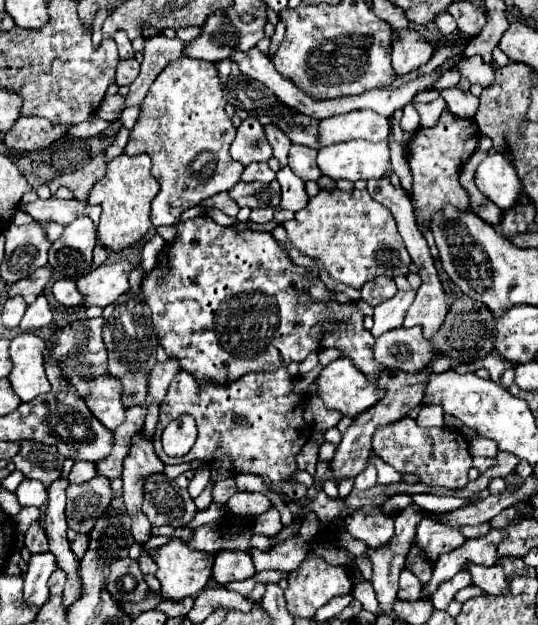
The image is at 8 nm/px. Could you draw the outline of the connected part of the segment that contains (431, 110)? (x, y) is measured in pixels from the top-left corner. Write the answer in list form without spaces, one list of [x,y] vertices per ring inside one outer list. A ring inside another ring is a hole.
[[[438,98],[430,104],[422,104],[422,102],[414,102],[416,112],[420,114],[420,126],[434,126],[444,110],[444,100]]]

